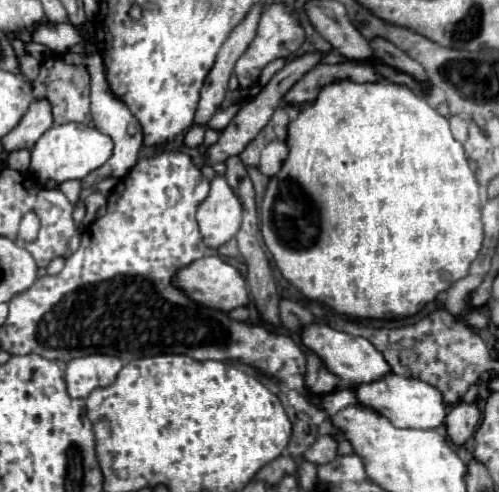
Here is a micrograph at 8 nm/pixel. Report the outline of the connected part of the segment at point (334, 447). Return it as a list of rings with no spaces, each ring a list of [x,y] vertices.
[[[318,436],[316,442],[306,450],[304,458],[312,464],[326,464],[338,454],[338,442],[332,436]]]

